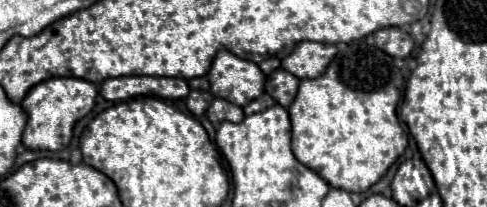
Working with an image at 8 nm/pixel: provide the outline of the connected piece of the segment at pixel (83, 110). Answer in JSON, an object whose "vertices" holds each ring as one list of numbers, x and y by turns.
{"vertices":[[52,77,36,87,30,89,30,93,24,97,22,107,28,113,28,123,22,135,22,143,28,149,46,149,46,151,58,151,66,149,72,139,72,129,78,119,88,115,96,103,98,87,86,79,76,77]]}

